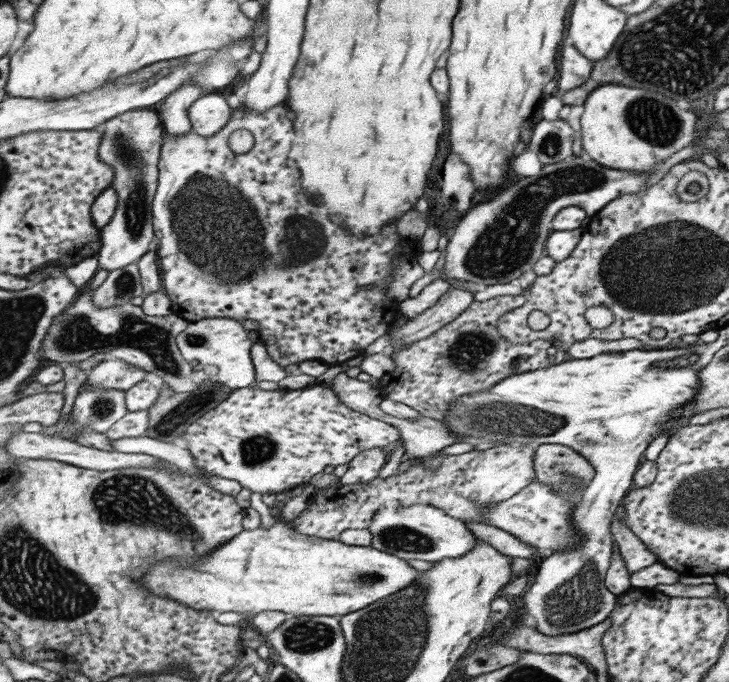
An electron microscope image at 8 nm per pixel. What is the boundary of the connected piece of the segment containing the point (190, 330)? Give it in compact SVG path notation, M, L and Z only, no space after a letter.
M209 318L187 323L175 337L175 344L185 362L191 366L194 383L209 381L229 390L247 388L256 384L250 348L253 344L241 321L229 318Z

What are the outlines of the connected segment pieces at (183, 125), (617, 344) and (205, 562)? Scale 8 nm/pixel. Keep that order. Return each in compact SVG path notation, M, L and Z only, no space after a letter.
M183 84L157 105L156 113L166 134L181 136L191 131L187 108L197 97L201 96L201 90L199 86Z
M624 338L619 340L604 341L599 339L585 339L573 342L565 351L566 358L585 359L607 352L623 352L631 349L641 349L644 346L639 339Z
M282 520L267 529L253 528L242 530L229 542L221 544L207 558L203 558L197 566L179 568L171 562L153 564L149 576L145 576L143 587L155 594L165 594L171 598L179 598L179 602L193 608L220 612L244 613L244 618L253 618L261 611L277 611L290 616L337 616L355 612L377 600L387 598L403 590L405 586L417 580L418 572L401 557L378 551L370 546L348 545L331 540L305 536L295 532Z

